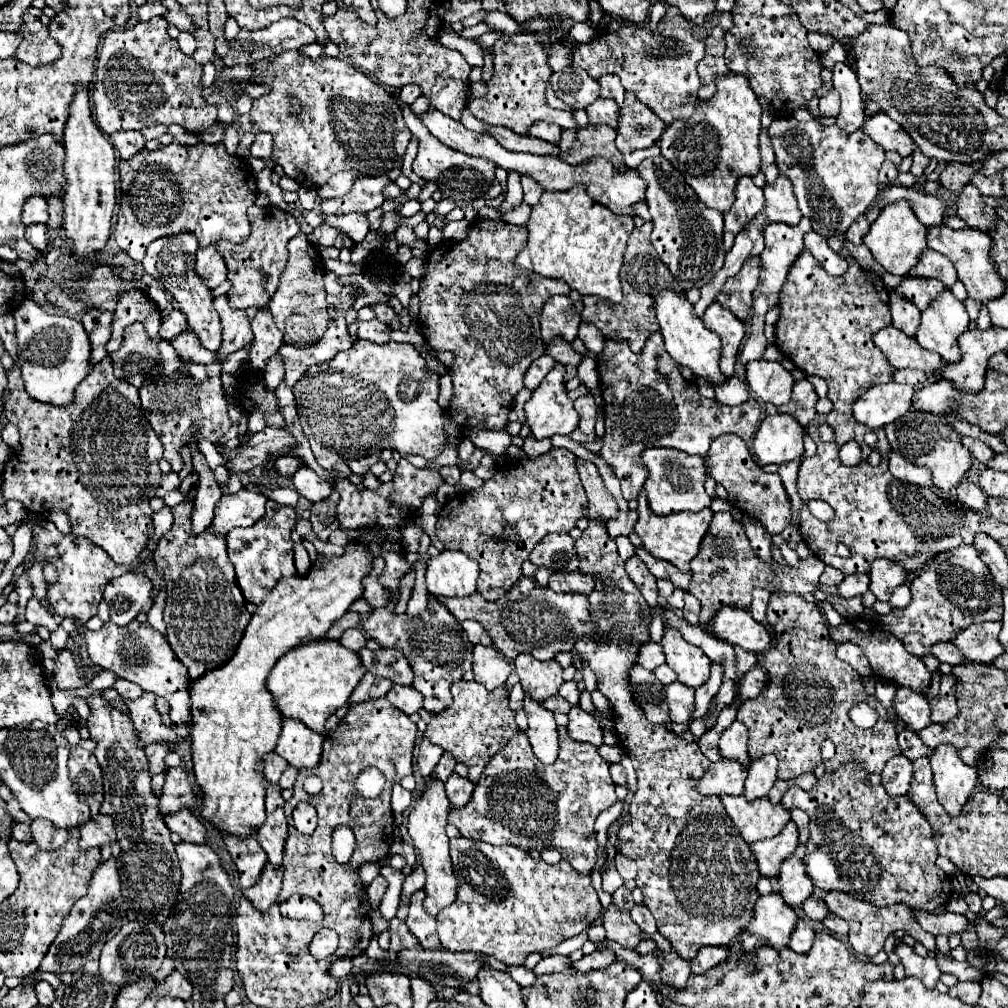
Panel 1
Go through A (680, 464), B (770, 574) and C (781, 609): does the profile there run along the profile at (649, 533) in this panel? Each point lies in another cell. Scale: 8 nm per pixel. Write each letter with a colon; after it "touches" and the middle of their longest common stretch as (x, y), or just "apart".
A: touches (676, 512)
B: touches (700, 543)
C: apart

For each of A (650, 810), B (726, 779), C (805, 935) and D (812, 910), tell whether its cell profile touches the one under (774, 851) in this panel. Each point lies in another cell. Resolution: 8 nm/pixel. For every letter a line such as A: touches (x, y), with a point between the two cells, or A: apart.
A: touches (754, 858)
B: apart
C: apart
D: apart

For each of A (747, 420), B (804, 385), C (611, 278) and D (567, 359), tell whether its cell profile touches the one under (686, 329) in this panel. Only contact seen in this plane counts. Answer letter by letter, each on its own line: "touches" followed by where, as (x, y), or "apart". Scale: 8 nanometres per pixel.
A: touches (667, 351)
B: apart
C: apart
D: apart

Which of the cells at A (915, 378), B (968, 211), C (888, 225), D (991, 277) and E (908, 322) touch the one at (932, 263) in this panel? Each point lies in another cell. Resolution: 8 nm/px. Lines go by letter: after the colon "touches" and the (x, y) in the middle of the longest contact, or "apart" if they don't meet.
A: apart
B: apart
C: touches (917, 261)
D: touches (948, 259)
E: apart

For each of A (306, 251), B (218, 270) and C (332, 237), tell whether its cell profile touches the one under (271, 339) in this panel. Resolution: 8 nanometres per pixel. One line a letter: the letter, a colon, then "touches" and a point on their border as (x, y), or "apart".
A: touches (276, 324)
B: apart
C: apart

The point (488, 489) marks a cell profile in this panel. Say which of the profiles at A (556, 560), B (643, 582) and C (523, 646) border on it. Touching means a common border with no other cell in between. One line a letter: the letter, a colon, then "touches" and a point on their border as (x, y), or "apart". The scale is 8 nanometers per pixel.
A: touches (543, 537)
B: apart
C: touches (502, 596)

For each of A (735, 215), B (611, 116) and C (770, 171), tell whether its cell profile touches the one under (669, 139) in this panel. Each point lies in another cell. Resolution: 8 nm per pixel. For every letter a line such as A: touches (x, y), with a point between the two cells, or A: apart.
A: touches (734, 191)
B: apart
C: touches (759, 148)

